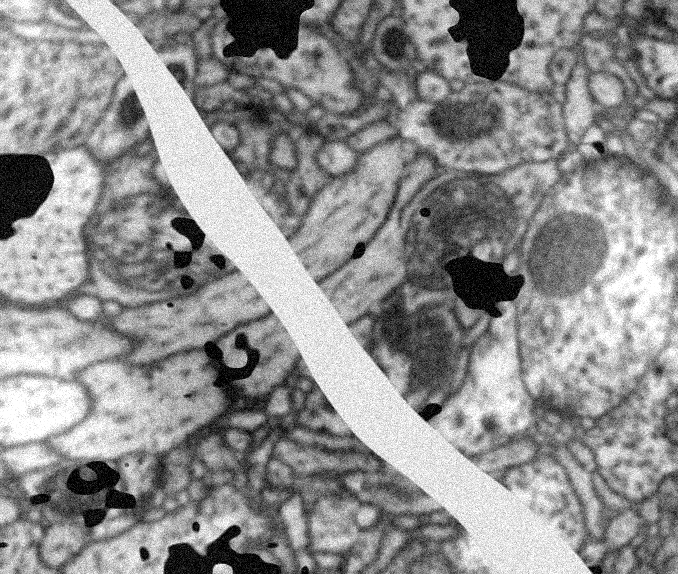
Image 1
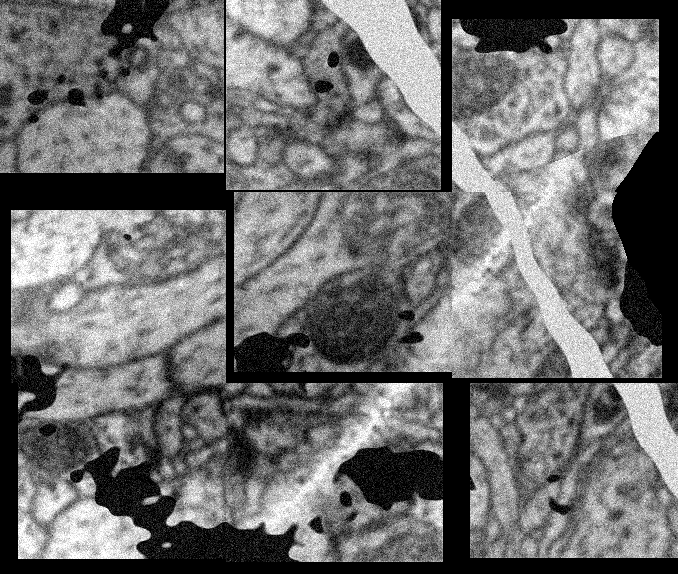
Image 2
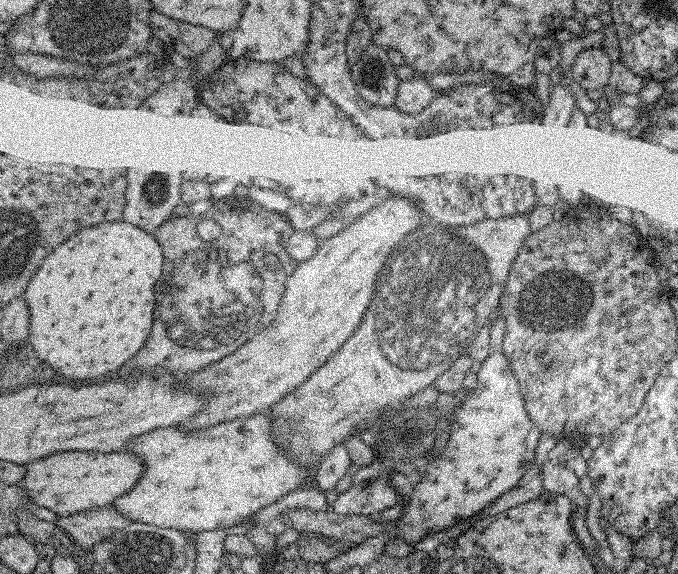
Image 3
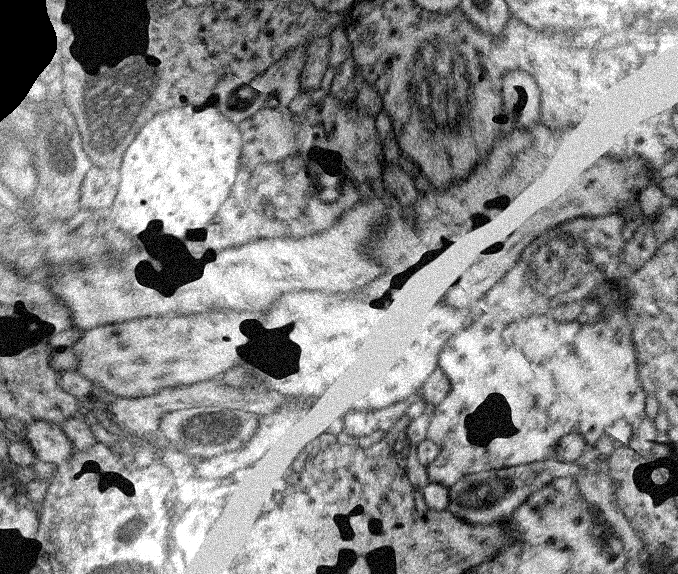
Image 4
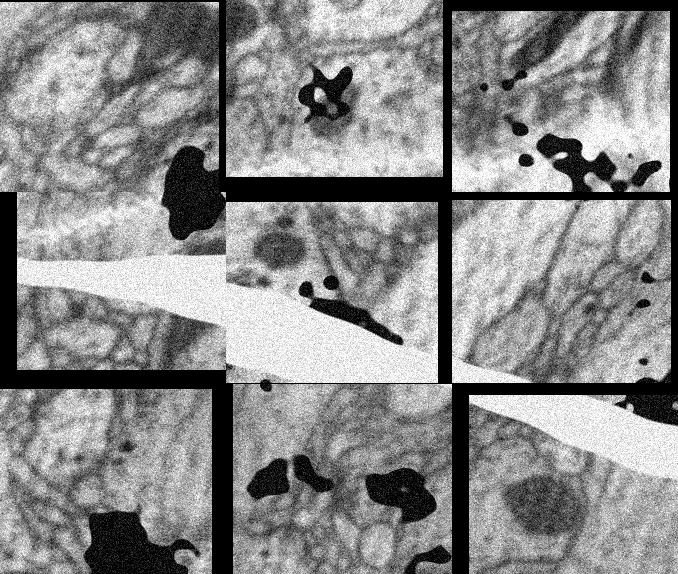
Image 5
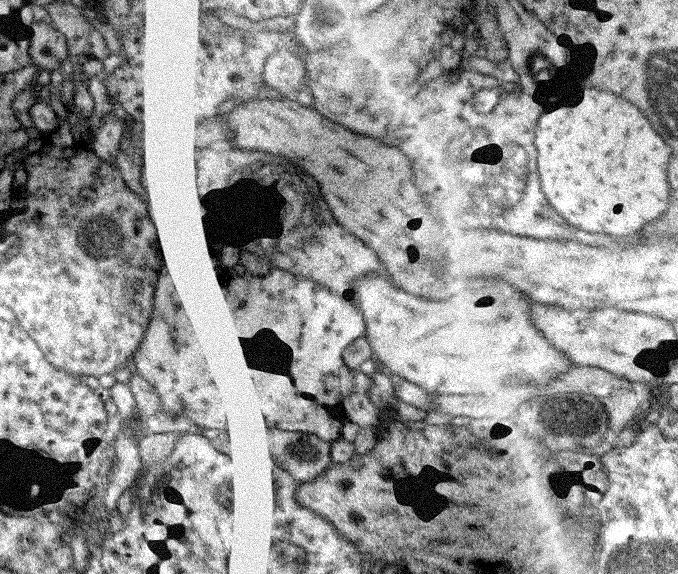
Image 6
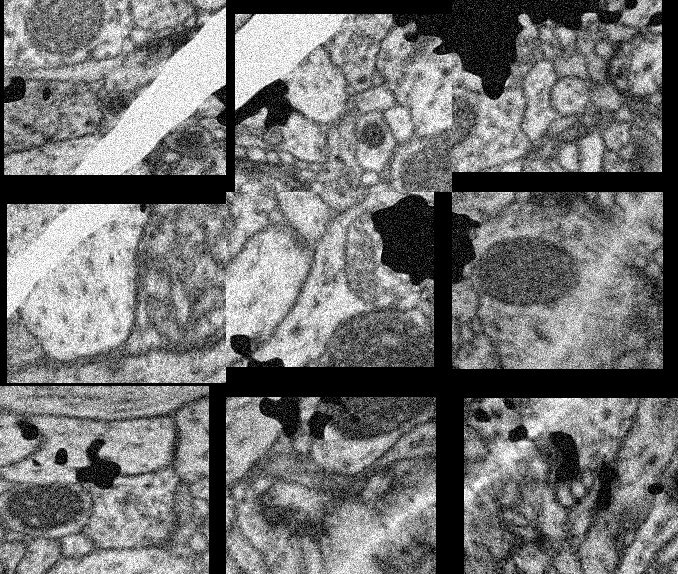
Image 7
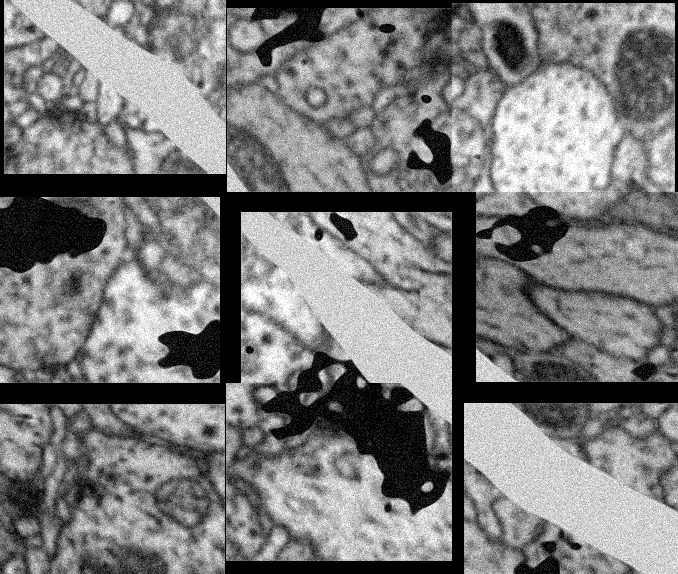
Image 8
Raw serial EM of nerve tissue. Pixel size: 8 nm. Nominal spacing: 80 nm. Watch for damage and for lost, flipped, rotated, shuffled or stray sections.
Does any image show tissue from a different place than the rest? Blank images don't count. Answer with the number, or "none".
5

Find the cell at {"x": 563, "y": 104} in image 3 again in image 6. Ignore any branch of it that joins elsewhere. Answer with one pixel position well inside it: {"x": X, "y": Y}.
{"x": 105, "y": 145}

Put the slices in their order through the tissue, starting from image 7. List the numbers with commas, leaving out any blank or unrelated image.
7, 2, 1, 3, 8, 6, 4

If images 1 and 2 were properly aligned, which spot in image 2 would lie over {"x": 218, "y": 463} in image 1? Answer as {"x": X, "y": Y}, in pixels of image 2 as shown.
{"x": 205, "y": 428}

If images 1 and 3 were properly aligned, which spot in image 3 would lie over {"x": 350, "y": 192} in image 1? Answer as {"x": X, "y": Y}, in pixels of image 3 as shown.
{"x": 322, "y": 281}

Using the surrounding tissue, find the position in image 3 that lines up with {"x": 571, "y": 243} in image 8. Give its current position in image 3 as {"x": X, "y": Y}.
{"x": 98, "y": 404}

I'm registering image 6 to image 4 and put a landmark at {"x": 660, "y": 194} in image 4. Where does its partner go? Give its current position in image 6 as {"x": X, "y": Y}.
{"x": 121, "y": 132}

